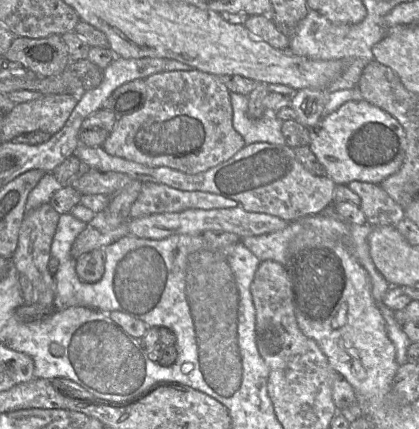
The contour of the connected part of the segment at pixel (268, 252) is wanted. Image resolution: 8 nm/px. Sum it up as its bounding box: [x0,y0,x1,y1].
[241,221,301,267]

